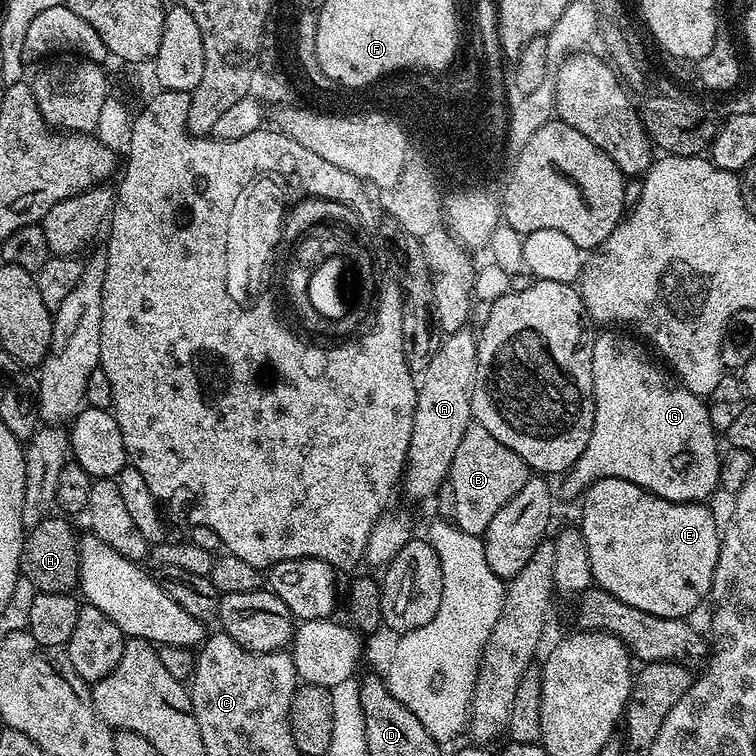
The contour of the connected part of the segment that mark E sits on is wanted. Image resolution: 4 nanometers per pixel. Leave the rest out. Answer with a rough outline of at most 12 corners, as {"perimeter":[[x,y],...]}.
{"perimeter":[[622,478],[584,490],[595,587],[682,620],[709,599],[707,503]]}

